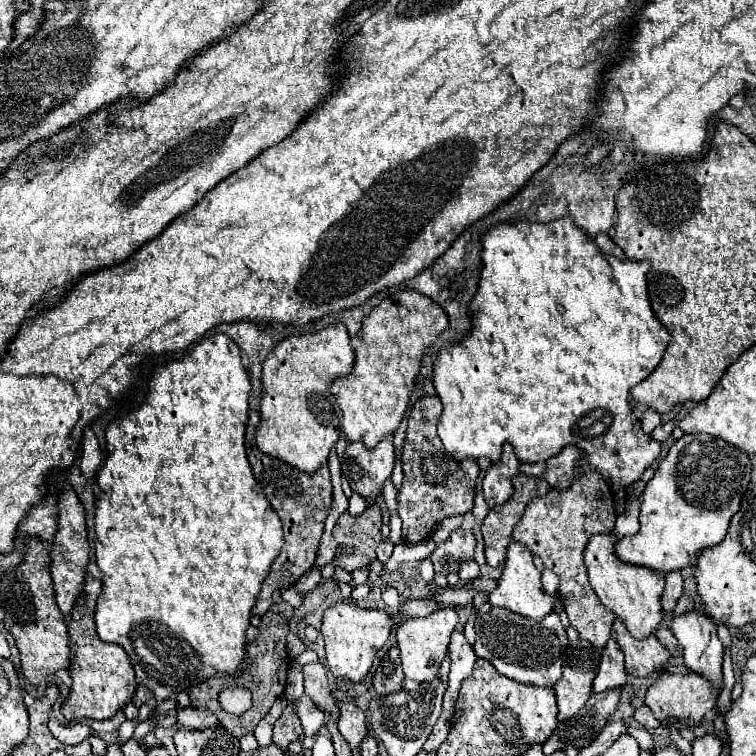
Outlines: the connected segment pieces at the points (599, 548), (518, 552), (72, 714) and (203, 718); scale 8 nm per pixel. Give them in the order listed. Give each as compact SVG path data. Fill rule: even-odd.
M599 534L593 536L585 548L585 566L589 572L589 582L599 596L601 604L609 608L635 638L649 638L655 634L665 620L665 612L661 608L661 592L665 590L665 576L653 572L649 568L635 568L631 564L623 564L615 556L615 536Z
M511 542L511 544L509 544L505 568L503 568L503 574L501 574L501 578L499 578L497 584L499 584L499 586L495 588L495 592L489 594L489 604L491 604L491 606L501 606L501 608L507 608L507 610L511 610L511 612L515 612L515 614L533 618L533 620L543 620L549 612L553 612L555 598L549 596L549 594L543 590L541 572L539 572L537 566L533 564L533 554L531 554L529 548L525 548L523 544L519 544L519 542Z
M85 576L85 590L77 600L73 614L69 616L69 636L71 636L71 694L61 706L61 714L69 722L81 722L83 718L89 720L111 720L119 710L123 710L135 696L137 680L133 666L129 662L127 652L119 644L103 642L95 632L95 600L101 596L101 580L93 576Z
M181 708L177 712L177 720L189 728L189 730L207 730L207 728L221 728L221 722L213 712L209 710L195 710L193 708Z

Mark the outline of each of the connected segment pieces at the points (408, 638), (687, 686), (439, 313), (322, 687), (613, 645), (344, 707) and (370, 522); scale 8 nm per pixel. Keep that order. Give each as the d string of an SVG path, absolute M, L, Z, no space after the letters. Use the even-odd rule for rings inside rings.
M443 608L425 618L409 618L397 628L397 646L401 650L401 666L407 678L413 678L419 684L423 684L437 676L439 666L447 656L449 638L455 626L457 626L457 612L453 608Z
M689 672L687 676L675 676L675 674L661 674L659 680L647 690L645 694L645 704L651 708L653 716L661 722L661 724L667 724L669 720L677 718L677 720L688 720L691 724L698 725L701 722L701 718L711 710L715 708L715 702L717 702L717 696L713 694L713 688L711 684L707 684L707 680L699 674L693 674Z
M415 290L397 292L373 308L373 312L363 320L363 328L359 334L361 346L355 348L357 358L355 358L353 372L331 384L331 392L343 410L341 428L349 442L361 442L361 444L365 444L365 448L373 448L383 438L391 436L399 428L405 410L409 408L409 400L415 390L415 380L421 370L421 362L427 356L427 352L431 350L435 336L439 336L447 328L449 328L449 318L447 318L445 310L429 296L419 294Z
M321 662L315 664L305 664L303 666L303 676L305 676L305 694L313 700L313 704L323 710L323 712L331 712L333 708L337 708L335 698L331 694L329 682L327 682L327 674Z
M611 636L611 640L607 642L605 650L603 650L603 658L599 664L599 672L593 680L593 692L603 692L607 688L615 688L625 684L627 680L627 672L623 668L623 652L619 650L617 638Z
M339 684L337 686L337 700L339 700L339 722L337 722L337 728L341 732L341 736L347 740L349 748L359 748L361 746L361 740L365 740L367 736L367 718L363 714L363 710L351 702L347 702L343 698L343 690L345 686Z
M369 506L361 516L351 516L347 512L341 514L333 528L333 538L339 544L333 558L335 566L347 572L355 572L357 568L367 568L369 564L373 564L377 560L375 548L383 540L379 506ZM347 546L355 548L351 556L345 554Z

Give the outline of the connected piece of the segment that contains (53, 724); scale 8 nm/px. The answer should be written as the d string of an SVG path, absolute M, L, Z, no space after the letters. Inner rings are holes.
M55 718L49 720L49 730L51 730L51 734L53 734L61 744L67 744L67 746L81 744L83 740L87 740L87 738L91 736L91 728L89 728L89 726L85 726L85 724L61 726Z

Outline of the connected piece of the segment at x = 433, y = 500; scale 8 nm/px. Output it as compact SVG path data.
M423 396L411 410L409 416L409 436L401 450L403 462L403 486L397 494L399 500L399 516L403 520L403 540L405 542L421 542L425 540L433 526L443 518L463 516L473 510L473 486L469 480L477 480L479 466L475 460L453 460L449 452L445 452L439 436L437 422L441 418L443 406L437 396Z

